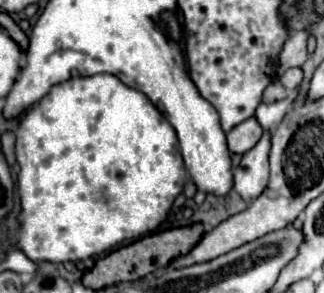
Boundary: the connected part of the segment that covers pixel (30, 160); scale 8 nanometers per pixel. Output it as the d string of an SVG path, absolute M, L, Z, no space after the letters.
M108 73L72 77L72 81L54 85L44 99L28 109L16 131L16 161L20 165L18 193L22 205L16 249L32 261L80 261L110 251L126 239L152 233L166 219L186 181L186 167L172 125L144 93Z

